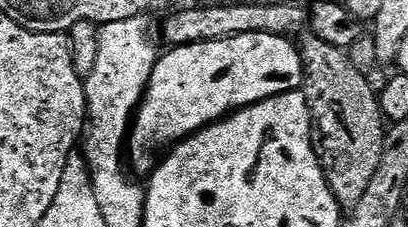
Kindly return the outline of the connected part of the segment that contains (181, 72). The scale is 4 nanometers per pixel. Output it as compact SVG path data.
M242 33L235 35L233 39L174 47L165 52L165 55L163 52L156 60L148 82L148 90L145 91L140 106L136 109L130 134L126 140L126 155L130 160L131 170L137 176L151 176L161 153L167 152L181 139L195 135L203 127L208 127L242 107L249 107L251 103L261 103L263 99L287 91L298 91L304 86L304 66L300 60L297 44L291 38L282 35Z

